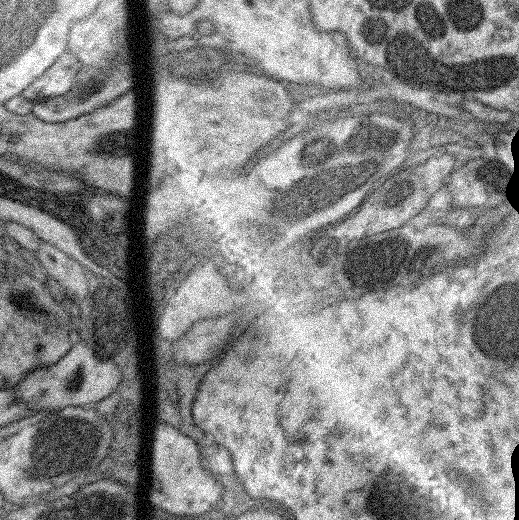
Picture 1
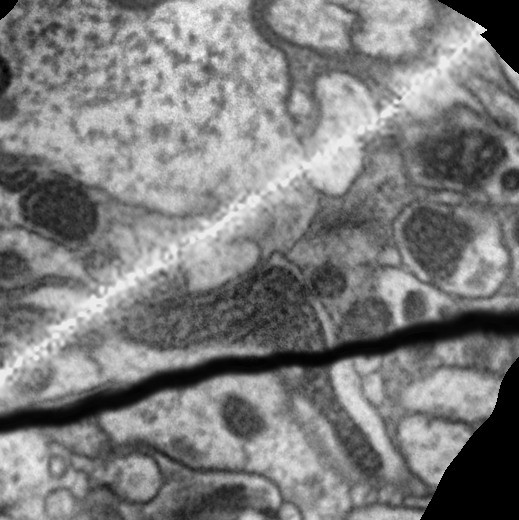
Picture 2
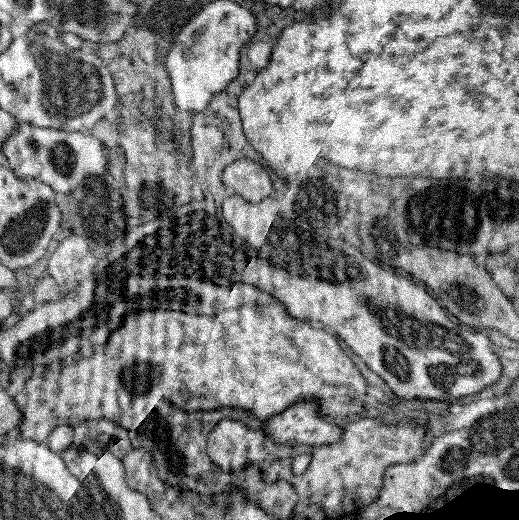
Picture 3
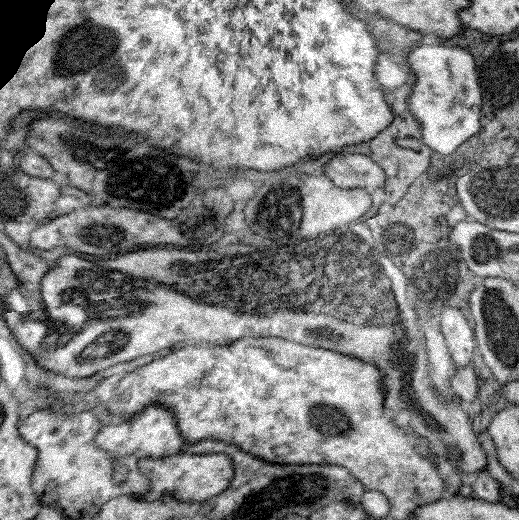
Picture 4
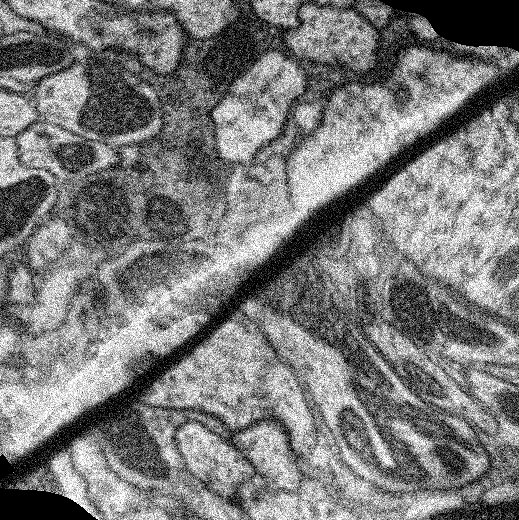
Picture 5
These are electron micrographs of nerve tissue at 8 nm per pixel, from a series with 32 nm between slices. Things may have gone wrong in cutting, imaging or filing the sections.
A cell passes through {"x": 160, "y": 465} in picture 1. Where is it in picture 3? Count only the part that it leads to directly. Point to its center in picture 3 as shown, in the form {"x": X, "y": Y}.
{"x": 210, "y": 52}

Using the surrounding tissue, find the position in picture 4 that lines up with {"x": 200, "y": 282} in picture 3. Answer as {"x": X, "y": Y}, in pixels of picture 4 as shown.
{"x": 314, "y": 311}

